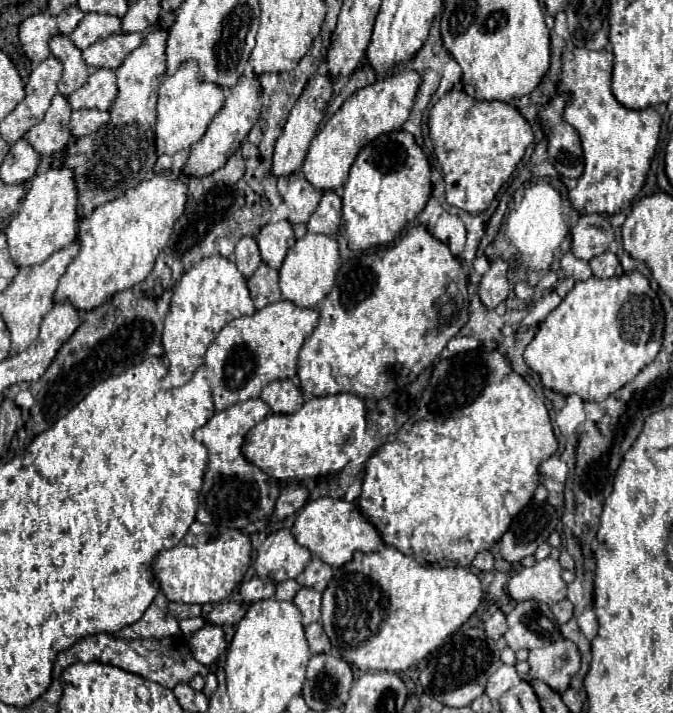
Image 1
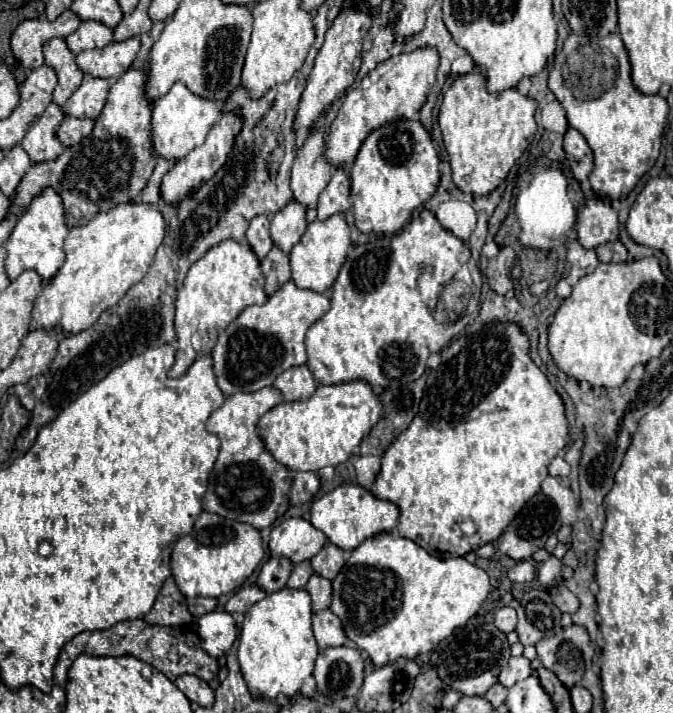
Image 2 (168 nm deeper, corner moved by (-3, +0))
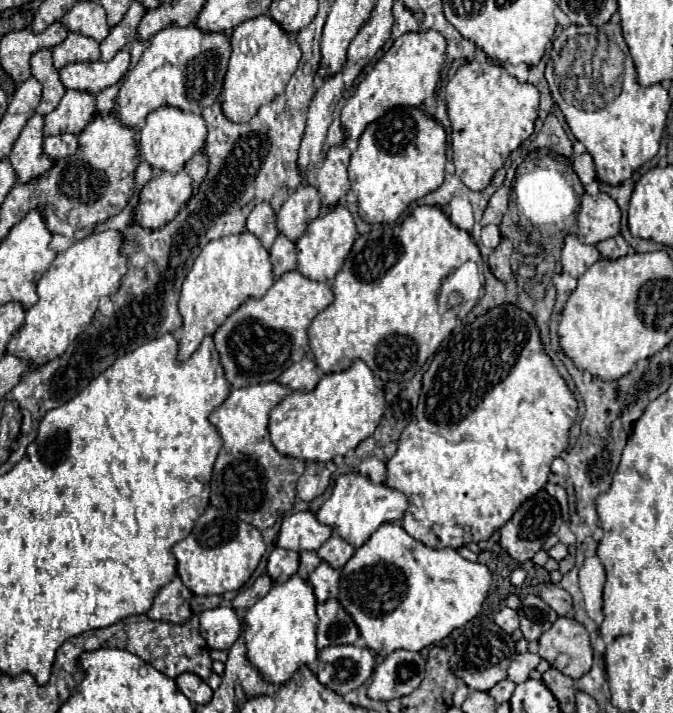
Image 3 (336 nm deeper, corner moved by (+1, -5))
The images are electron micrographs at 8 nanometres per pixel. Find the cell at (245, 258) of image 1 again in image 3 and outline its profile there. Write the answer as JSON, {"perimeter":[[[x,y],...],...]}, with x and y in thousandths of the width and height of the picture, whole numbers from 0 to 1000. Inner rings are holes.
{"perimeter":[[[386,286],[380,289],[368,309],[366,309],[366,323],[377,331],[383,331],[383,337],[389,339],[389,345],[395,351],[401,351],[407,334],[413,331],[413,320],[410,320],[410,300],[404,295],[401,286]]]}

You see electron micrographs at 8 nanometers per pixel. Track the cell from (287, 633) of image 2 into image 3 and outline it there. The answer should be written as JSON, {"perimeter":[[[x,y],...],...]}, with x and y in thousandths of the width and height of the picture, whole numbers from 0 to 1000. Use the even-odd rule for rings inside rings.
{"perimeter":[[[443,805],[434,808],[422,819],[407,819],[404,827],[383,842],[377,850],[368,853],[363,864],[363,898],[366,898],[366,923],[368,928],[383,940],[392,957],[398,959],[425,959],[434,945],[443,942],[446,934],[458,934],[470,928],[473,923],[473,909],[470,909],[470,839],[464,830],[464,822],[458,813],[449,813]]]}

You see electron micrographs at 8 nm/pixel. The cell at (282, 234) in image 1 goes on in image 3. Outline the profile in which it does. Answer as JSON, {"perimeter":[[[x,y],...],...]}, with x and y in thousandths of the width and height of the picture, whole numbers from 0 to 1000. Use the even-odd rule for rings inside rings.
{"perimeter":[[[467,261],[440,264],[419,292],[410,297],[413,303],[413,325],[428,337],[440,339],[455,317],[475,300],[475,272]]]}

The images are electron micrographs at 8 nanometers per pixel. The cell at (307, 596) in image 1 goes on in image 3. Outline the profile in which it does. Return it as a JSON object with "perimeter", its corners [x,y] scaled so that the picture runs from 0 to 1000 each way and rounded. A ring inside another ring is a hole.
{"perimeter":[[[478,788],[458,811],[458,816],[467,825],[467,836],[473,847],[481,847],[484,842],[493,842],[502,836],[502,802],[490,797],[484,788]]]}

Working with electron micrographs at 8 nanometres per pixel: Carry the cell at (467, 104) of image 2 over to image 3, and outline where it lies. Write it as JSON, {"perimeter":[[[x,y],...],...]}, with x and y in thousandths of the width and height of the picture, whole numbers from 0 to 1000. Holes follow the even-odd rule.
{"perimeter":[[[692,87],[663,118],[663,154],[672,177],[672,224],[678,247],[704,269],[728,261],[740,236],[793,185],[799,165],[799,126],[790,118],[770,118],[746,90]]]}

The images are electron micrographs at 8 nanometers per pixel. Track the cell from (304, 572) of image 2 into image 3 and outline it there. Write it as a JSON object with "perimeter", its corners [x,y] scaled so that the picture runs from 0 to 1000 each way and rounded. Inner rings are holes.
{"perimeter":[[[452,774],[446,777],[446,794],[443,794],[443,808],[446,811],[458,811],[464,805],[464,799],[475,791],[475,783],[470,780],[470,774]]]}

